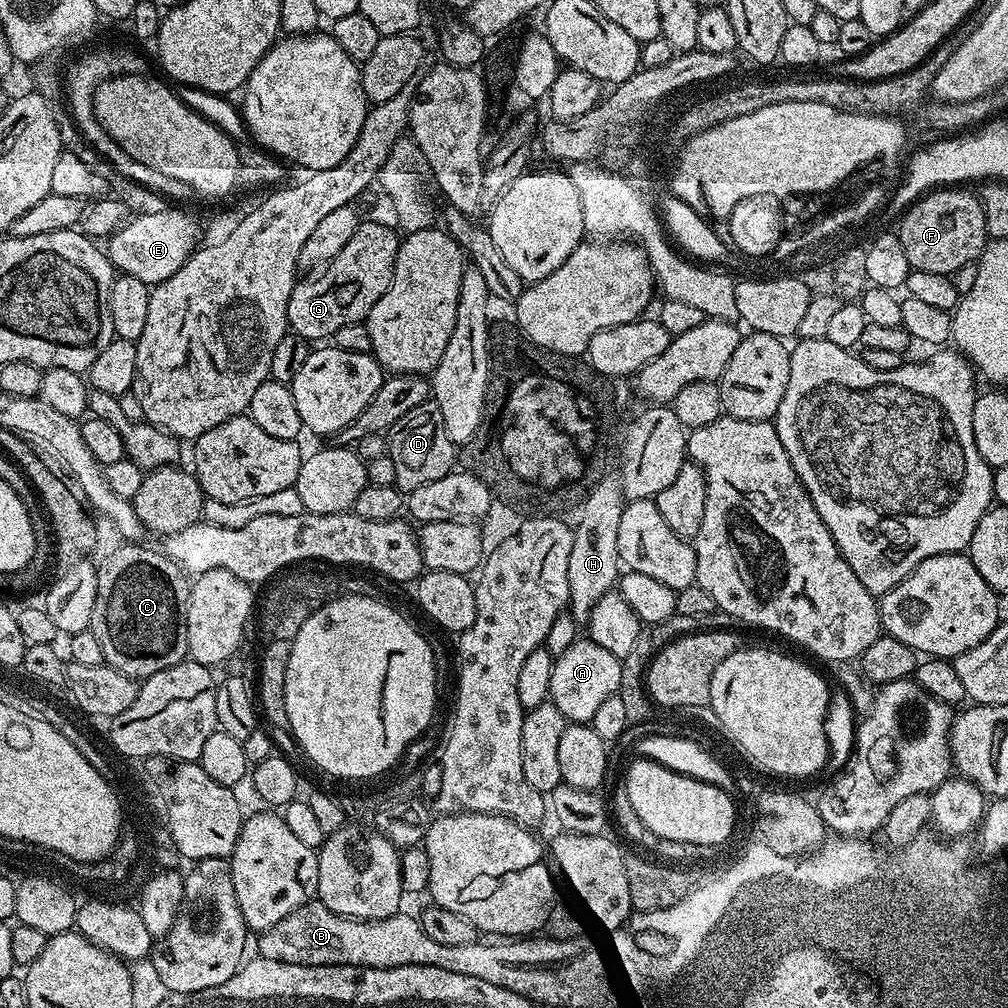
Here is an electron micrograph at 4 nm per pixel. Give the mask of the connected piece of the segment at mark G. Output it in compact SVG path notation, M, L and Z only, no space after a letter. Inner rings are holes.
M363 221L354 237L331 263L325 265L314 278L316 280L304 278L292 288L290 302L287 303L289 329L309 342L322 342L326 337L335 337L343 326L363 323L374 303L392 284L399 241L400 236L395 229Z

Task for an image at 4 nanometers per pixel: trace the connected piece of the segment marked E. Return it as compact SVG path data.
M164 206L161 212L136 215L106 240L106 251L117 273L138 278L138 282L155 286L166 282L191 258L202 240L202 224L180 206Z

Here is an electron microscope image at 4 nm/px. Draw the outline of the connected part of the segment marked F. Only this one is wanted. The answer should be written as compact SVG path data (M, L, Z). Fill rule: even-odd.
M945 186L935 189L927 196L920 197L903 216L899 217L898 235L902 250L906 250L909 269L930 270L934 274L951 274L967 263L976 263L980 252L990 237L986 230L986 214L980 205L979 195L975 191L967 192L964 186Z

